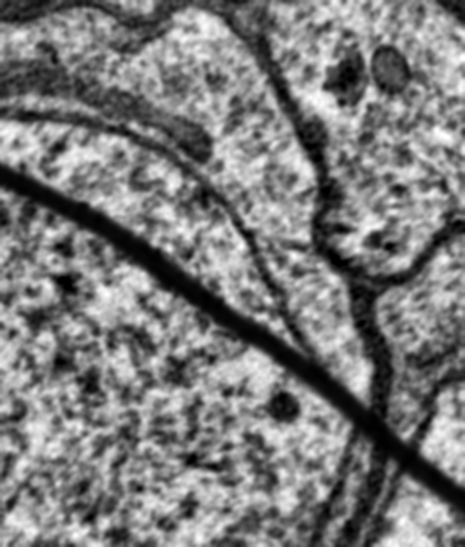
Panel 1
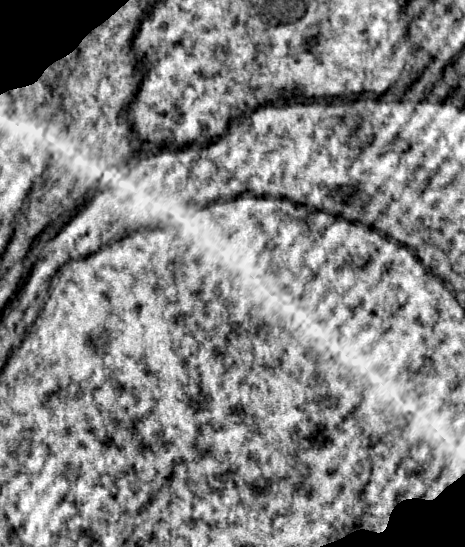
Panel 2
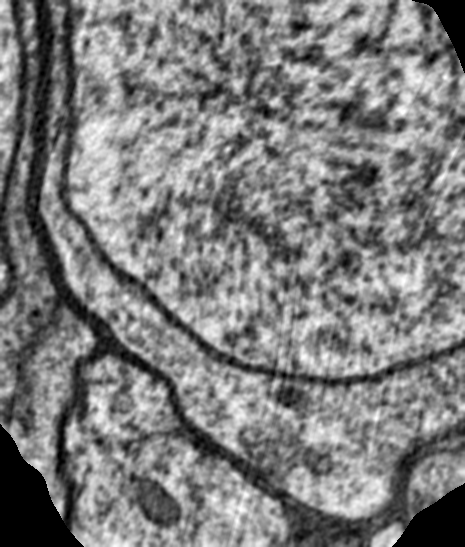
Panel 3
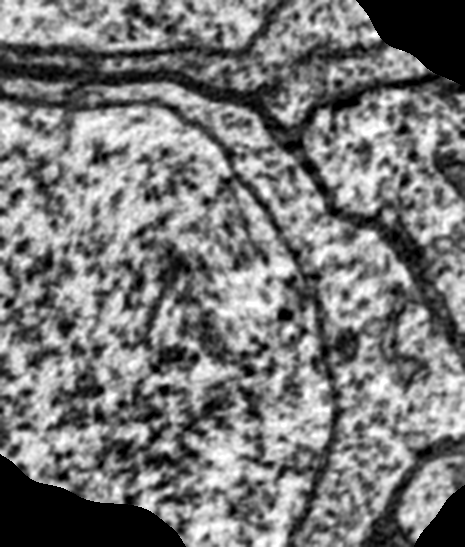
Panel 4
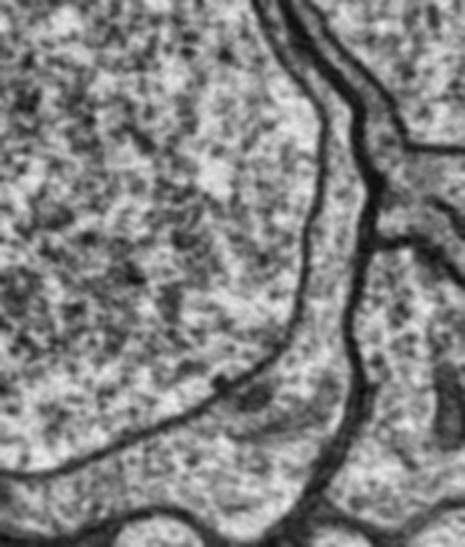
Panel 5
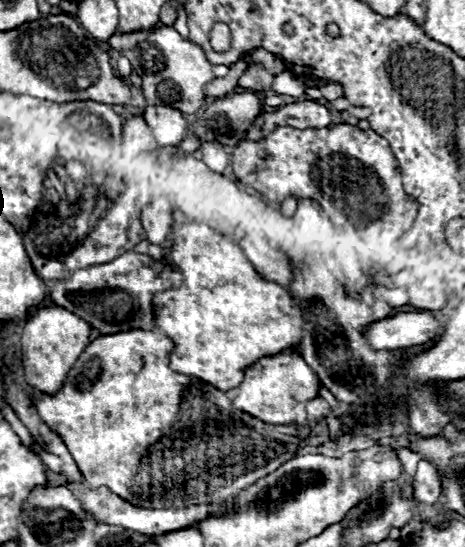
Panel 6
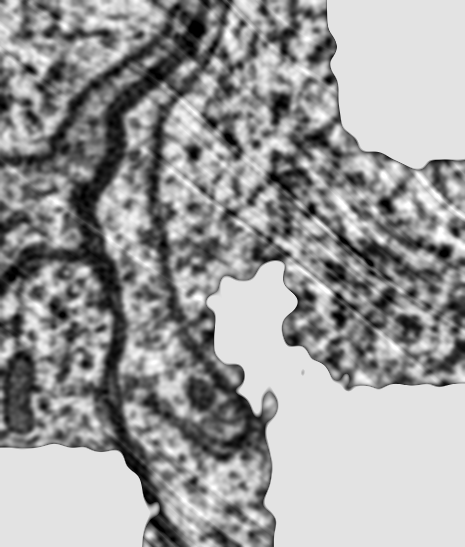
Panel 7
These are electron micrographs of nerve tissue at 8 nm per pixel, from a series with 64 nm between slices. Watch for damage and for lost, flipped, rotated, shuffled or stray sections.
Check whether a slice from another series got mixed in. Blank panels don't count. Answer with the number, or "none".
6

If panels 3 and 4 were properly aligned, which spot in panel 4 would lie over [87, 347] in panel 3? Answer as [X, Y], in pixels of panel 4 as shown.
[297, 119]

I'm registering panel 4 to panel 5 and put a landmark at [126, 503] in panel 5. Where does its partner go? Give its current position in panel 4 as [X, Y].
[375, 495]

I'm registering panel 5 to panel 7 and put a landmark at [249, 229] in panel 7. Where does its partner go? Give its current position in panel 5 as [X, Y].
[219, 240]

